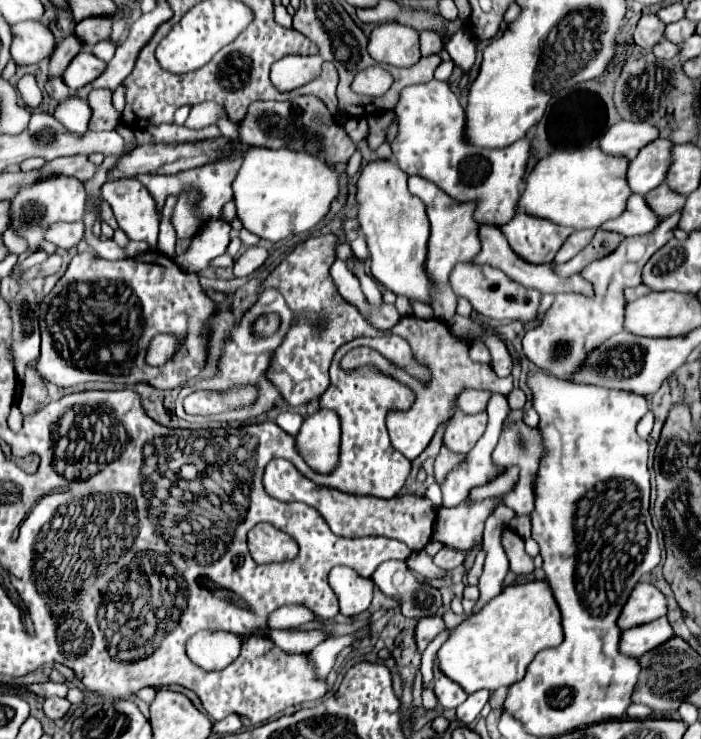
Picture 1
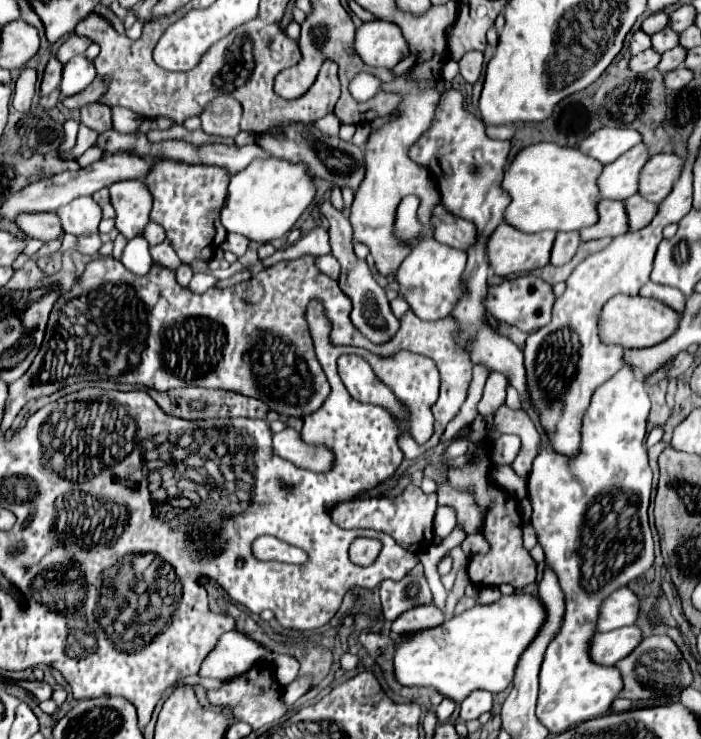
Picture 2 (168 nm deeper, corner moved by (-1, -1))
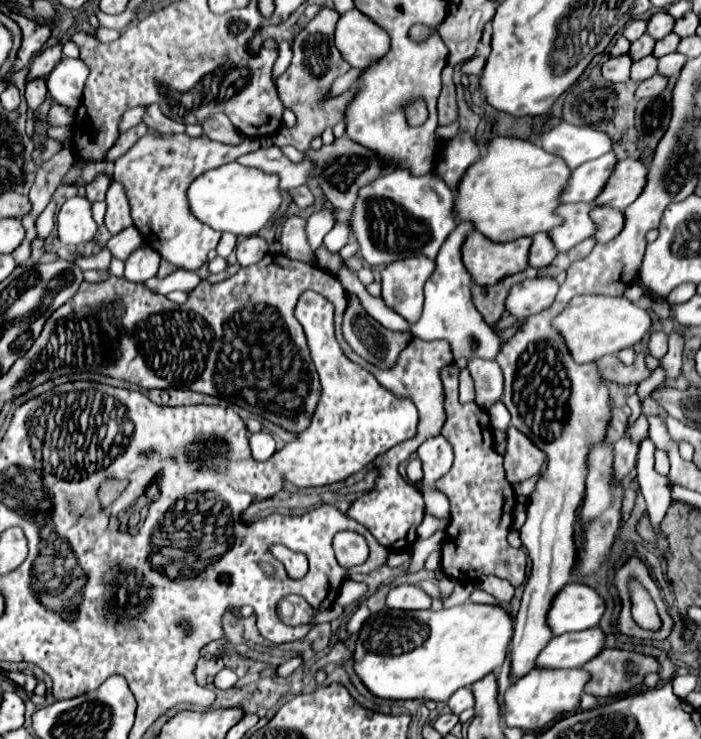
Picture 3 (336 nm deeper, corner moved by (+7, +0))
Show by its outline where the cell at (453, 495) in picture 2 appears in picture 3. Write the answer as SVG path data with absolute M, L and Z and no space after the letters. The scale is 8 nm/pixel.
M425 514L421 526L417 528L417 536L419 536L419 538L429 538L429 536L432 536L436 531L445 531L449 522L449 518L439 519Z

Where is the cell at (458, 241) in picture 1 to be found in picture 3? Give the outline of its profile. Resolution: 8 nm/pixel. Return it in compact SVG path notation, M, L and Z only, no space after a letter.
M415 256L409 260L397 260L381 272L381 298L385 304L403 316L409 324L415 324L423 310L423 284L435 268L433 260Z

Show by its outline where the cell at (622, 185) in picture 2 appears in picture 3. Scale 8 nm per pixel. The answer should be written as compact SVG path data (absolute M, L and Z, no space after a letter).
M603 154L601 158L595 158L591 162L581 164L575 168L567 180L567 186L563 188L559 202L591 202L595 200L595 194L599 194L599 188L603 188L603 182L607 182L607 176L611 176L615 168L615 154Z

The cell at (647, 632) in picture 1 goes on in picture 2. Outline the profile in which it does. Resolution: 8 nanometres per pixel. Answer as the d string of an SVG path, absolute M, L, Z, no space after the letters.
M637 625L615 629L611 633L597 633L593 641L593 657L601 665L615 665L625 659L643 641L643 631Z

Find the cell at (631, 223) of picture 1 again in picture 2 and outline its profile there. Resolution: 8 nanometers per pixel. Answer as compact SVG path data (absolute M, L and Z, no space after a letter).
M605 199L599 203L599 221L581 231L581 241L601 239L601 237L617 237L629 231L629 217L623 201Z

